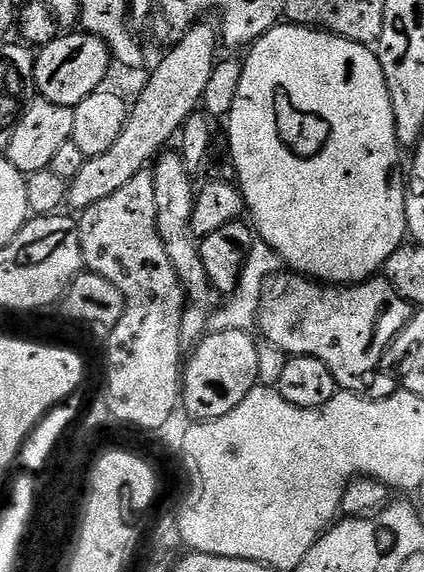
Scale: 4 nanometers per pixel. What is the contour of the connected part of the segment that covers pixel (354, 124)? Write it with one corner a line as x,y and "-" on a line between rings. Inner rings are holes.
280,22
269,29
260,40
250,45
247,54
247,60
242,61
243,73
237,86
237,98
233,102
231,115
226,117
225,124
227,140
231,143
231,160
235,163
236,174
239,175
237,187
246,211
248,213
251,211
250,223
258,239
271,247
286,267
287,264
291,267
288,269
297,270
298,275
312,280
326,282
331,286
346,286
362,284
363,281
372,279
378,273
375,271
378,268
380,271
386,265
387,259
408,239
405,176
402,171
399,173
401,149
395,133
393,106
378,55
368,45
334,36
331,32
305,28
302,24
290,22

